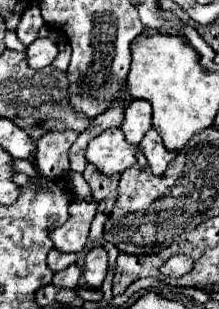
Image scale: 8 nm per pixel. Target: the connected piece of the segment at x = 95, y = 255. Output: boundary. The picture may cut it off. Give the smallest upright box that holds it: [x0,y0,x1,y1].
[84,246,108,290]

